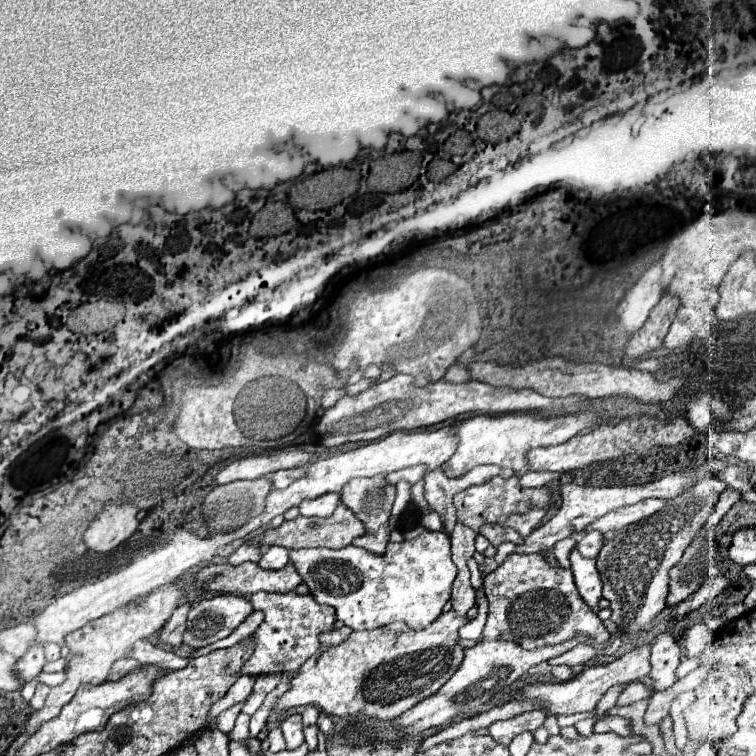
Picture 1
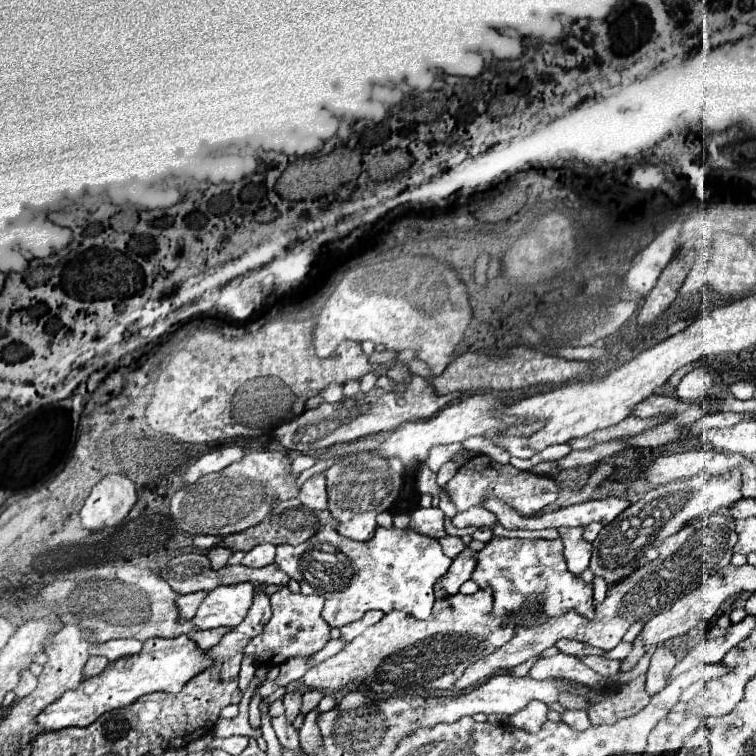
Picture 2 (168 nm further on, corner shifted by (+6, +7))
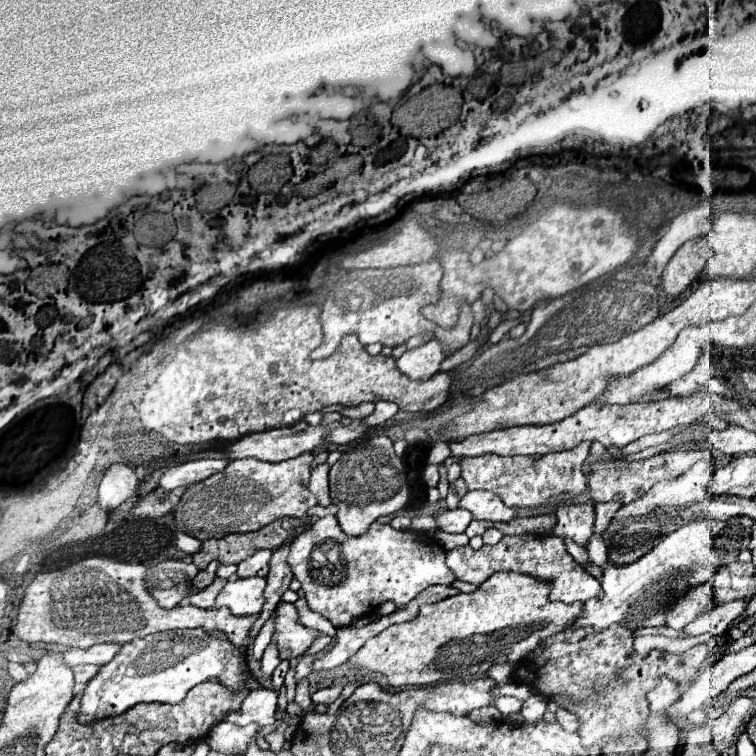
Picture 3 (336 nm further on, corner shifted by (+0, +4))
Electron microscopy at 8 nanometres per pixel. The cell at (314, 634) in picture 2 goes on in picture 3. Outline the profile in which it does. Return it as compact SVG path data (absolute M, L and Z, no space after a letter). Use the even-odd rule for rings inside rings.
M280 602L274 618L274 634L272 642L278 648L280 660L296 660L300 658L312 642L322 634L320 630L308 628L298 622L298 608L290 602Z

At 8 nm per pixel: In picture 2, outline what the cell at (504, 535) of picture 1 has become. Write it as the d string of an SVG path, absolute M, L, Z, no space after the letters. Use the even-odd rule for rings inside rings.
M470 507L466 511L458 511L452 519L452 525L456 529L464 529L464 527L494 527L496 517L492 513L488 513L484 507Z

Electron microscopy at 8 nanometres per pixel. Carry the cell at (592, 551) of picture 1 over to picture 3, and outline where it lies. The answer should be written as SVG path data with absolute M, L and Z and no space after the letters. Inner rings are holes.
M612 500L612 502L595 504L595 523L594 532L602 535L608 528L612 520L612 516L616 514L616 510L622 506L620 500Z

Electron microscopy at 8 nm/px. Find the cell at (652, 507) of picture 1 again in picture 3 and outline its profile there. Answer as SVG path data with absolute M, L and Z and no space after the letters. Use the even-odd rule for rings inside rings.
M472 490L458 504L464 510L470 510L476 520L490 522L512 522L516 520L516 510L508 508L496 494L486 490Z

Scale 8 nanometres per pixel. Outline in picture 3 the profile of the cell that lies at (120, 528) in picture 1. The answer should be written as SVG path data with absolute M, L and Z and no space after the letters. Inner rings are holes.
M112 464L100 486L98 486L98 506L100 510L104 510L106 514L114 512L118 506L122 506L124 502L132 500L138 492L140 480L136 478L134 470L128 468L126 464Z

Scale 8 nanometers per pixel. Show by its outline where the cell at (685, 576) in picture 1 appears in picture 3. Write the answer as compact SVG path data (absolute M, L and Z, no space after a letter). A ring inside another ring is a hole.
M732 518L728 522L696 520L684 524L678 530L662 536L648 554L628 566L610 564L606 542L601 535L593 533L587 546L588 554L591 561L603 570L602 586L606 586L606 594L602 600L584 602L580 616L566 628L574 630L590 626L596 632L602 632L610 624L622 624L630 630L666 626L672 604L676 604L688 590L710 582L718 568L738 560L740 550L748 548L752 524L752 518Z

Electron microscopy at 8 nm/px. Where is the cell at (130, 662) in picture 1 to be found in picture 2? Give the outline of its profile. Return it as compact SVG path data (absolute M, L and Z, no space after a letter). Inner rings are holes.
M92 657L92 659L88 659L88 663L84 665L84 677L92 677L92 675L102 673L102 669L106 665L108 665L108 659L104 659L104 657Z

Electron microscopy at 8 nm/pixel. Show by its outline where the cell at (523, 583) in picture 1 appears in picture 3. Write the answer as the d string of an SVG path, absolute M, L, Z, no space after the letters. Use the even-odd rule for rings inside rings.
M524 534L524 536L504 536L496 546L482 546L478 552L472 548L454 548L446 552L446 564L456 572L456 578L462 582L470 582L480 586L494 572L520 572L526 576L534 576L536 580L550 584L550 600L570 602L586 602L590 598L602 598L600 582L590 576L576 560L568 554L566 544L556 536L544 534Z

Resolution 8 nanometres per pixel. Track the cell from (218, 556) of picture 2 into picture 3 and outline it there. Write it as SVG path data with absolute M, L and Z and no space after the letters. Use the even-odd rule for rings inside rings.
M216 560L216 562L208 564L204 570L200 570L200 572L194 576L194 586L198 586L198 588L206 588L206 586L210 586L212 580L216 578L216 568L218 568L218 566L220 566L220 562Z

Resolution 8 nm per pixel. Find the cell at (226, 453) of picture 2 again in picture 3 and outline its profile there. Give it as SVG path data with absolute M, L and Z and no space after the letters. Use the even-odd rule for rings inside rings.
M202 458L202 460L184 462L184 464L170 468L160 478L160 486L168 492L176 490L180 486L190 486L190 484L196 484L200 480L206 480L212 474L222 472L226 466L228 466L226 458Z

